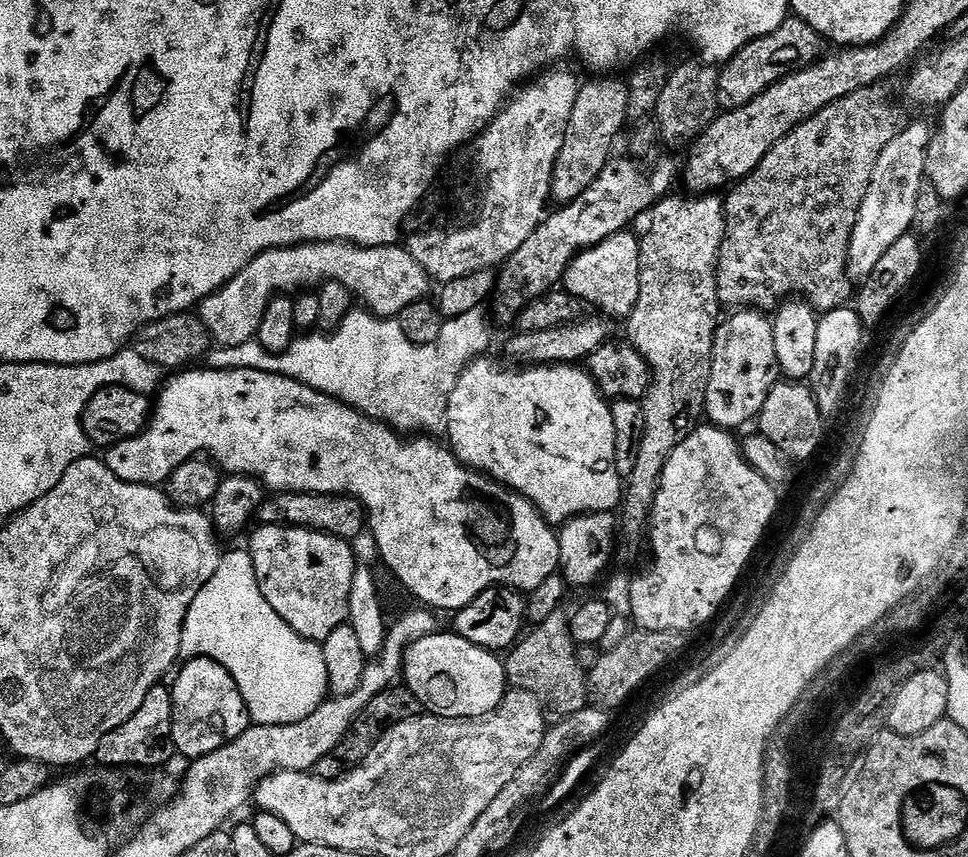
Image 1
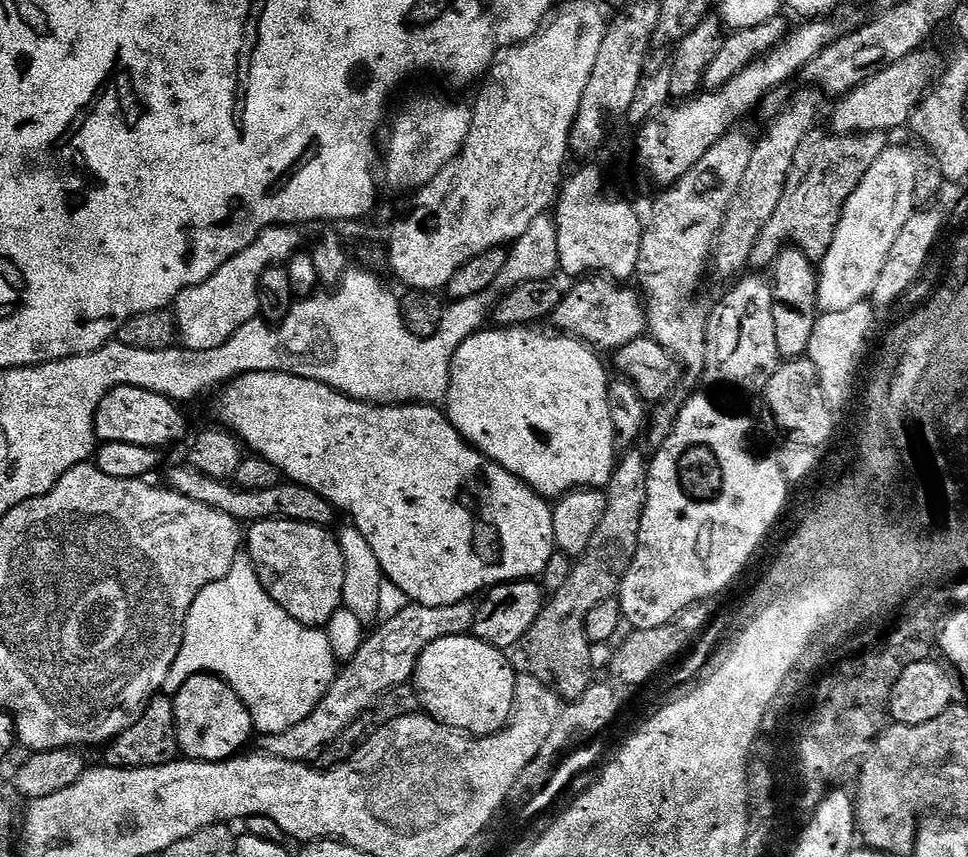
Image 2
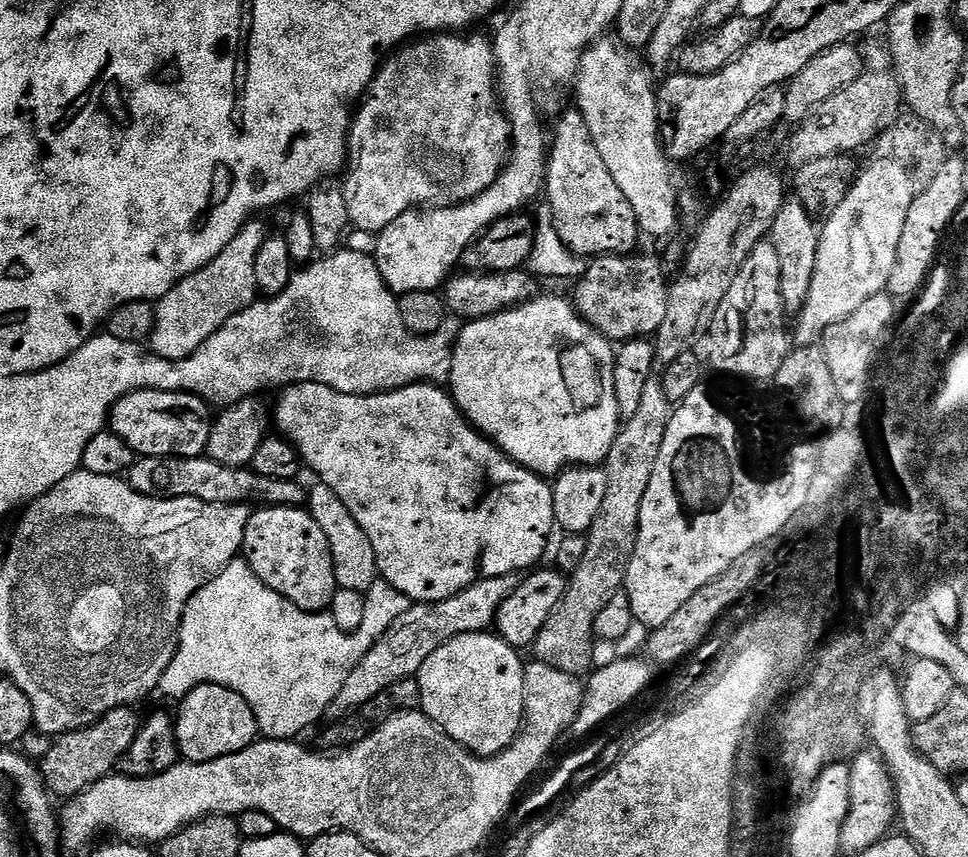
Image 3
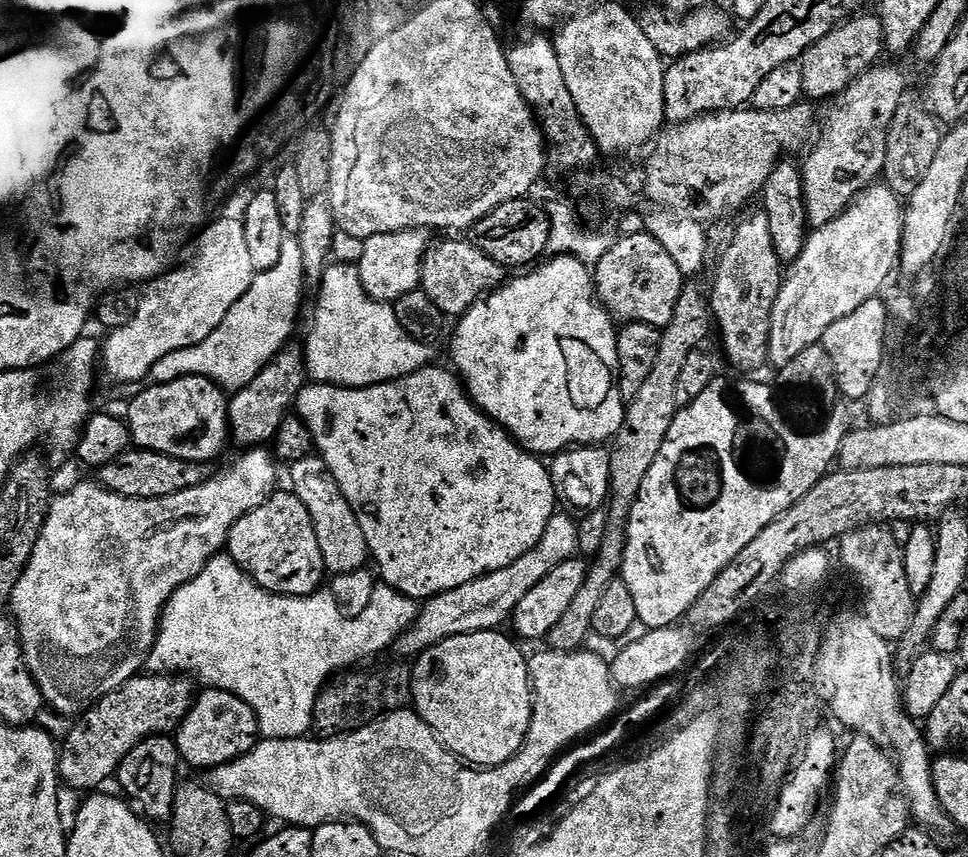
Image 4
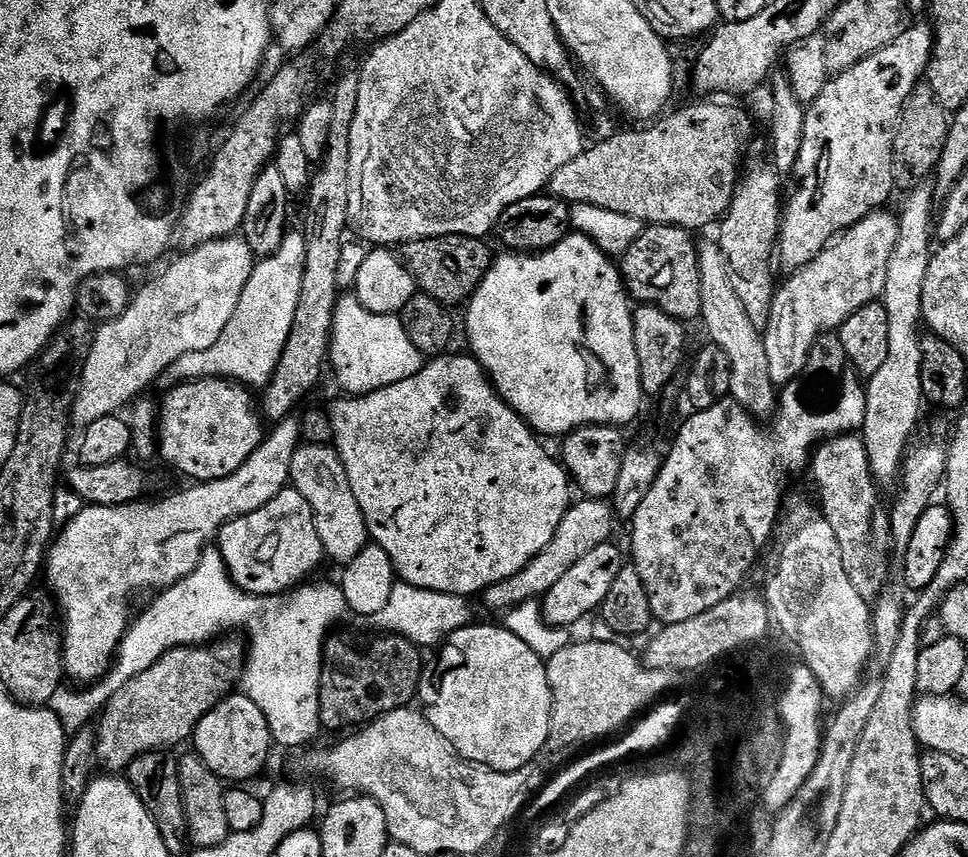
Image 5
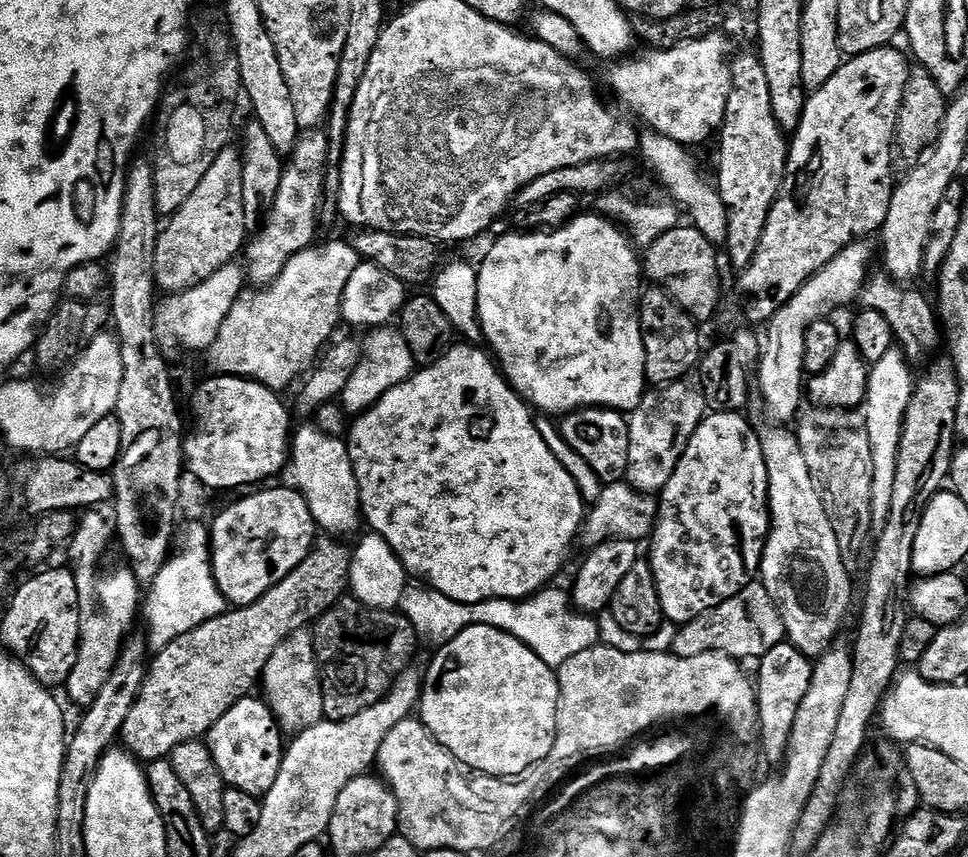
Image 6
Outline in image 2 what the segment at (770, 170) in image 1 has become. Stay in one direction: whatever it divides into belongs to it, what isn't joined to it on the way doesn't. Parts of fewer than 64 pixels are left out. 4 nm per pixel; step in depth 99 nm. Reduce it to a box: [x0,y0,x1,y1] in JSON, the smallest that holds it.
[750,131,890,270]

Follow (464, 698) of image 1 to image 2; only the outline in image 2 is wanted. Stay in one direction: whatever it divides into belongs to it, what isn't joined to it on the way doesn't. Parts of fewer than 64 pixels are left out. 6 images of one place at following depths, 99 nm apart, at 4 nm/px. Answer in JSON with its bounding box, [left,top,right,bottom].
[414,634,517,738]

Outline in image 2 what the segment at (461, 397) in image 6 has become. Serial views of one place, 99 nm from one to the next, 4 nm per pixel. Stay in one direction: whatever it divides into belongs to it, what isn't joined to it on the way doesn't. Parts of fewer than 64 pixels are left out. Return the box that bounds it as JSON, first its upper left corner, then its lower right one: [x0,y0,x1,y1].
[216,372,558,606]

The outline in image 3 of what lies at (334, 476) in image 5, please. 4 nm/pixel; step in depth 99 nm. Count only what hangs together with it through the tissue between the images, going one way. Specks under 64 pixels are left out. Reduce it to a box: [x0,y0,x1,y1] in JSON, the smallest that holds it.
[306,482,378,594]

